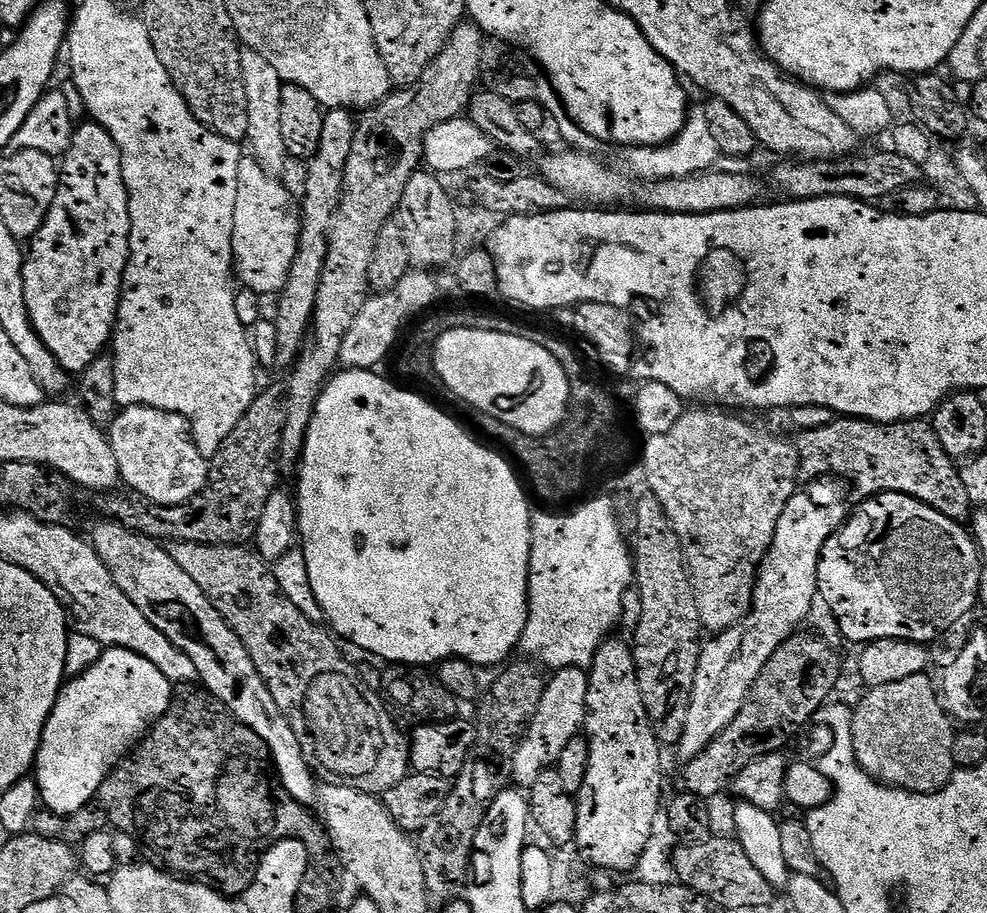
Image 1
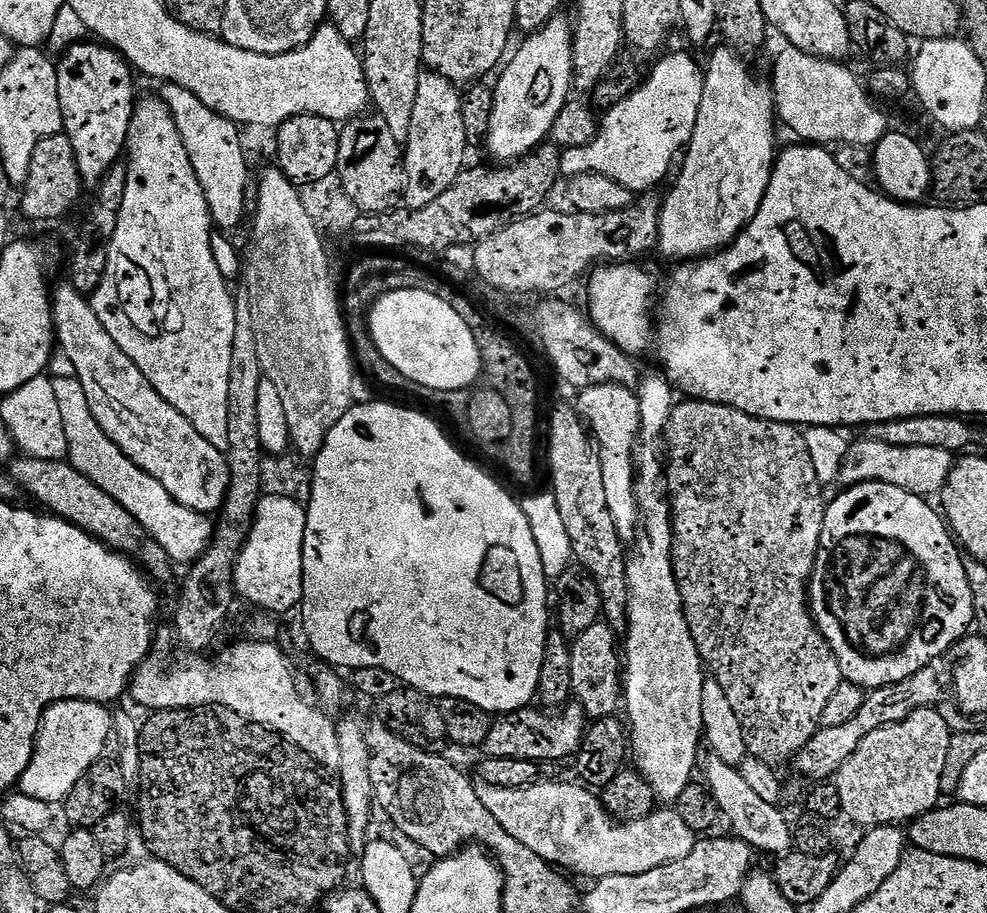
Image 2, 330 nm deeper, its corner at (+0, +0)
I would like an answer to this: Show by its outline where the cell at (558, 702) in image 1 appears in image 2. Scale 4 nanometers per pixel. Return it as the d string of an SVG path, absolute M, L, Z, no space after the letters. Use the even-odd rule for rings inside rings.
M601 622L582 630L582 634L571 641L570 682L575 703L582 706L589 721L601 720L607 716L615 716L622 708L622 656L618 651L617 629L608 623Z

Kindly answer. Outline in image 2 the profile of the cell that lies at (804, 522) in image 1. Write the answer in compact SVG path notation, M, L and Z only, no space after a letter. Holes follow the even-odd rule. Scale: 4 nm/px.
M853 439L846 450L846 458L842 458L839 483L851 486L866 482L882 482L898 486L898 490L906 490L915 496L932 498L944 489L946 478L950 478L953 463L953 453L933 450L930 446L886 446L886 442L877 440Z

